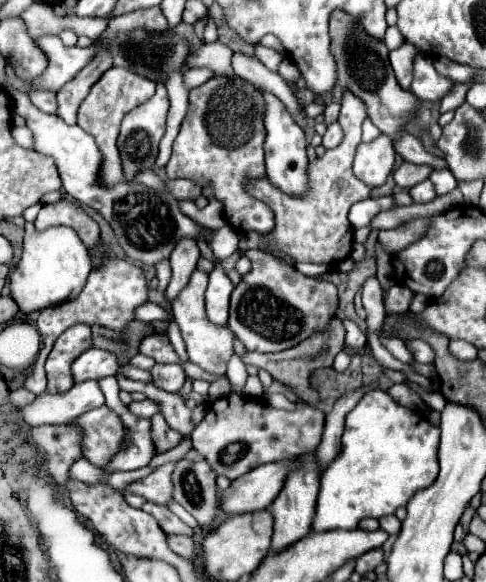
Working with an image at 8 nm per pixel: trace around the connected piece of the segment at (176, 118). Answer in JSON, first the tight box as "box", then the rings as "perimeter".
{"box":[156,72,188,168],"perimeter":[[[170,72],[168,80],[166,80],[166,88],[168,88],[168,96],[170,96],[170,110],[168,110],[168,120],[166,120],[166,132],[160,142],[160,154],[156,160],[156,166],[160,166],[160,168],[164,168],[166,162],[170,160],[172,142],[178,134],[178,128],[180,128],[180,124],[186,116],[186,108],[188,108],[188,90],[182,86],[182,72]]]}

